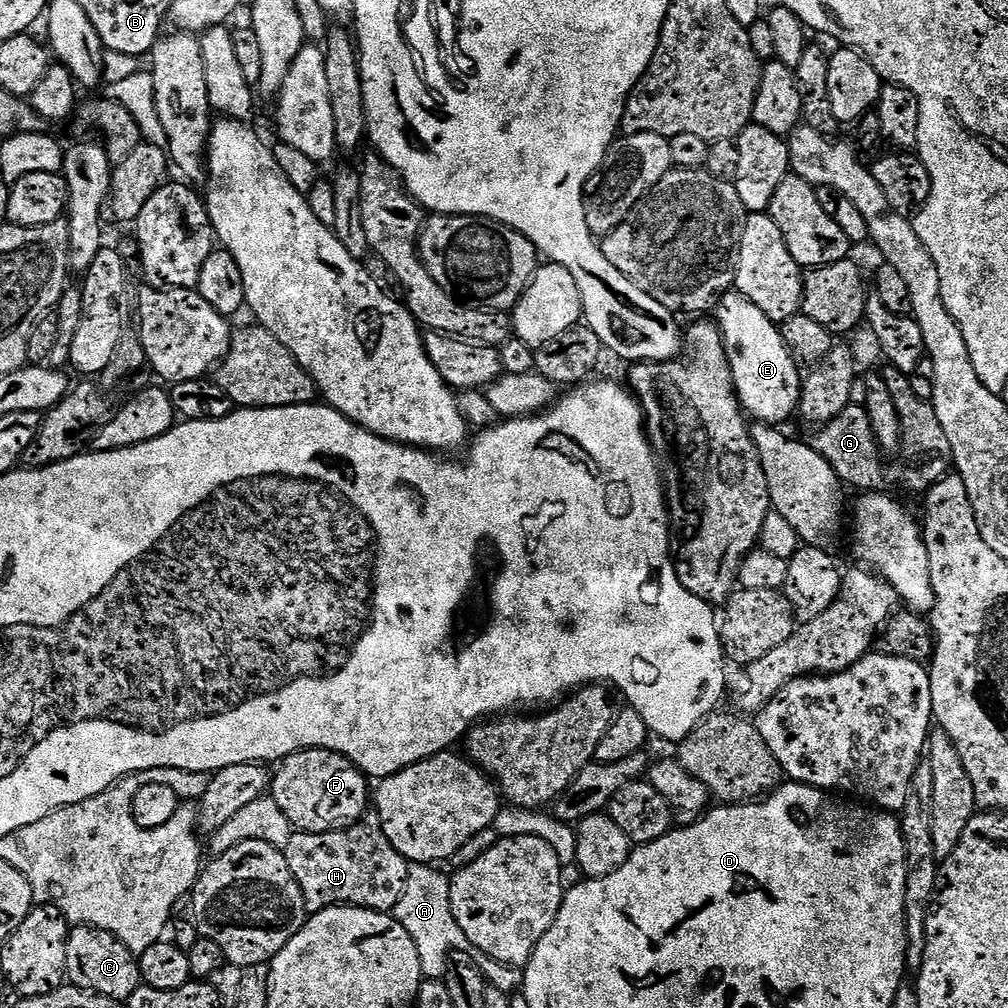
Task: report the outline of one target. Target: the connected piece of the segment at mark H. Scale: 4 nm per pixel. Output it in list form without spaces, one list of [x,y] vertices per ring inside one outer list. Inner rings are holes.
[[[357,822],[333,832],[293,831],[289,844],[282,851],[290,866],[290,874],[294,874],[302,890],[309,913],[337,906],[369,908],[375,912],[391,913],[406,890],[409,862],[391,845],[379,827],[371,828],[368,822]]]

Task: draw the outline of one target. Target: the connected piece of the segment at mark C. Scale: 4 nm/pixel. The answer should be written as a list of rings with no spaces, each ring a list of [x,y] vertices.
[[[76,926],[69,931],[66,966],[71,987],[111,1000],[126,1002],[134,994],[134,990],[142,987],[137,953],[131,952],[119,938],[101,928]]]

